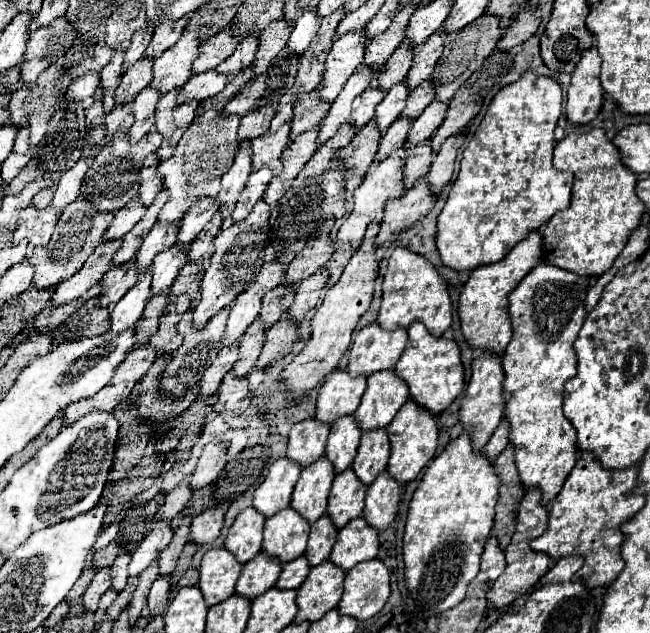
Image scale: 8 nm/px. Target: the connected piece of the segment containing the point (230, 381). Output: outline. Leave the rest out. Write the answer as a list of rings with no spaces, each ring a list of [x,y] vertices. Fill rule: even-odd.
[[[228,372],[220,384],[220,396],[214,408],[242,412],[250,404],[250,398],[252,398],[248,386],[250,386],[248,378],[238,378],[236,372]]]

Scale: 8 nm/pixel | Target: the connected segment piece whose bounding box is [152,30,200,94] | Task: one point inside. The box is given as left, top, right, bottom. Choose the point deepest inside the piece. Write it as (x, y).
(172, 70)

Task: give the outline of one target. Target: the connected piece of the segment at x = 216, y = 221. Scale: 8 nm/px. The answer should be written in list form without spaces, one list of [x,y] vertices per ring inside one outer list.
[[[216,214],[216,216],[208,222],[208,224],[214,224],[214,226],[204,228],[204,230],[196,236],[196,240],[194,240],[192,246],[190,246],[190,262],[206,262],[206,260],[210,260],[210,256],[214,254],[212,240],[214,240],[216,234],[220,232],[222,222],[224,222],[222,214]]]

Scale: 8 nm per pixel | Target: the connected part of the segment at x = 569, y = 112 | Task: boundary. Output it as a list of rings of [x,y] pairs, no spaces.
[[[586,50],[584,58],[576,66],[570,88],[568,88],[568,104],[566,104],[566,118],[572,124],[590,124],[596,114],[600,112],[604,90],[600,86],[600,56],[598,52]]]

